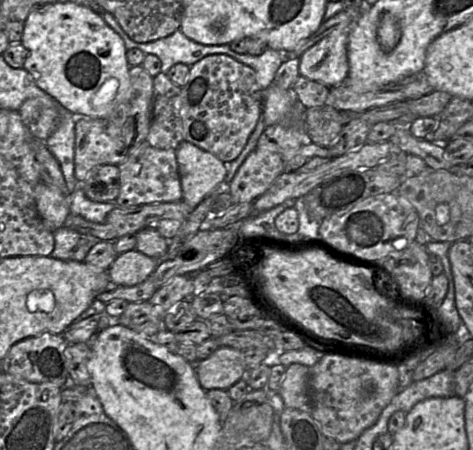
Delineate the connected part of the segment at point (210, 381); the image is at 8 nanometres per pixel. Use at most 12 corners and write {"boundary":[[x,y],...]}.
{"boundary":[[226,346],[194,365],[205,391],[247,374],[244,353]]}

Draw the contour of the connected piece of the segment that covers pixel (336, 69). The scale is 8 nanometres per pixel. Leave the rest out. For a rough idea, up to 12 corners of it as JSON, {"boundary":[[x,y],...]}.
{"boundary":[[349,30],[301,57],[300,75],[329,88],[348,76]]}

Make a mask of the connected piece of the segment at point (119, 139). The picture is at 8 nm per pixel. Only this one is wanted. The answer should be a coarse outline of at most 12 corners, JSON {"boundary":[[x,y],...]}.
{"boundary":[[129,68],[131,96],[78,118],[75,177],[124,162],[146,141],[153,78]]}

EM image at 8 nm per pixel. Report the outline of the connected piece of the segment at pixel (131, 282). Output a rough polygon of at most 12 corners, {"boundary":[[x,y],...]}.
{"boundary":[[136,249],[119,254],[108,269],[121,286],[145,281],[161,259]]}

